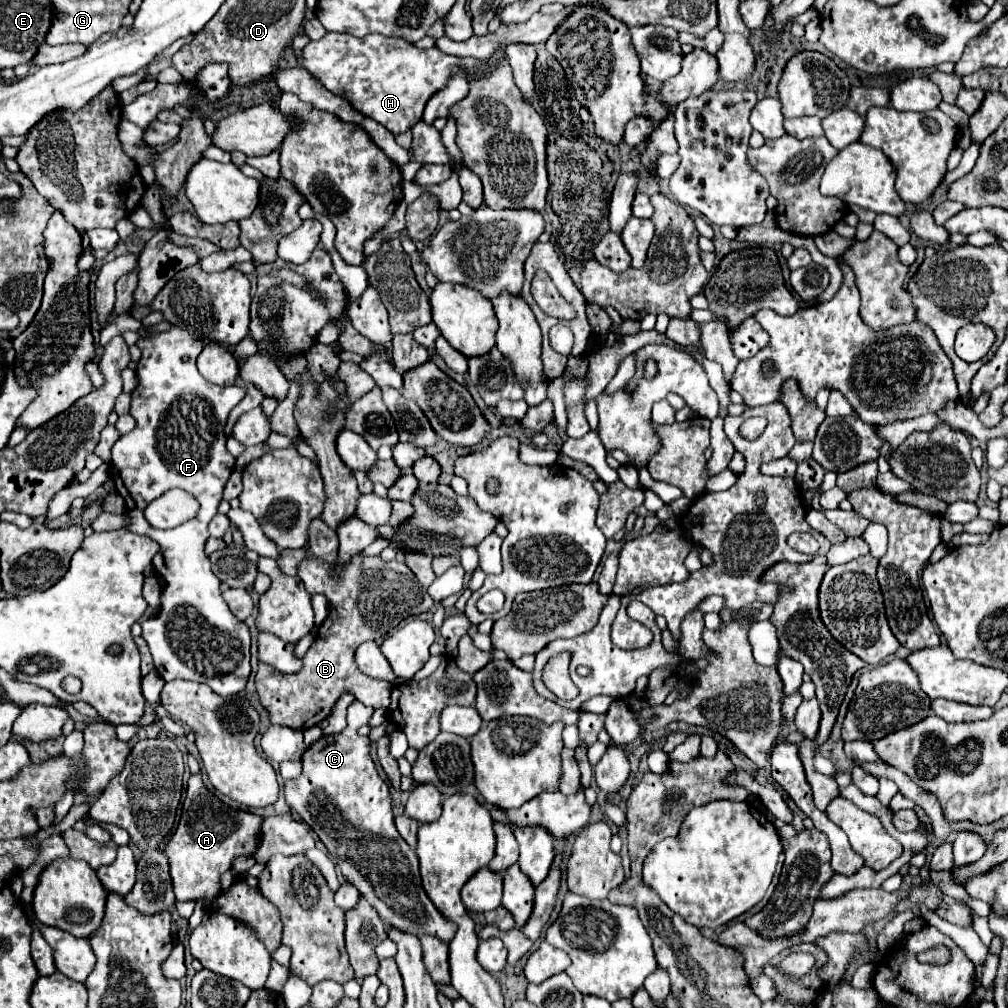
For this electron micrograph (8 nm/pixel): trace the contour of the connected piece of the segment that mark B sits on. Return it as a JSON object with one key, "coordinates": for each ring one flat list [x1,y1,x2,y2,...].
{"coordinates":[[353,556,343,572,341,580,331,576,331,566,321,560,303,560,299,566,299,578,305,588,313,588,311,592,321,592,329,598,329,618,321,624,315,642,307,650,303,658,303,668,295,674,281,674,265,664,259,664,255,676,255,688,259,694,261,706,269,712,273,724,289,726,295,730,307,730,323,722,341,694,355,694,355,698,371,708,387,708,391,696,391,684,383,680,373,680,361,674,353,662,353,654,357,646,365,640,377,640,387,636,399,622,409,616,417,616,421,612,431,610,435,604,429,592,415,580,415,574,403,560,399,562,383,562,379,556,359,558]]}

